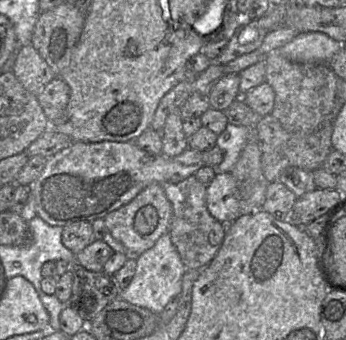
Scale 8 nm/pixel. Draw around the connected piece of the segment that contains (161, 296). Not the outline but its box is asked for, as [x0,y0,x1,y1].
[103,231,187,314]

